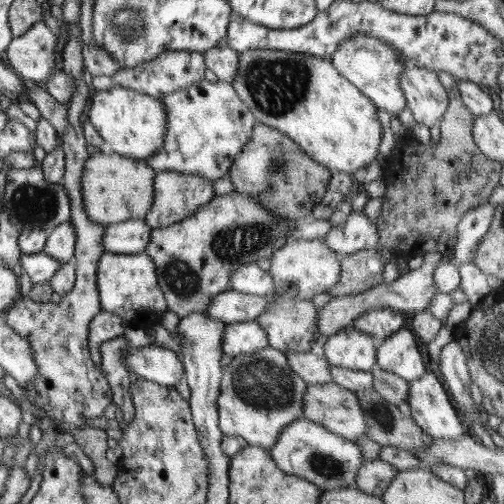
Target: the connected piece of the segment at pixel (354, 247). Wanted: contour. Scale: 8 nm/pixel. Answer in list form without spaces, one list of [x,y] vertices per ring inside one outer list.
[[[351,212],[345,222],[333,226],[323,239],[340,257],[378,246],[377,226],[364,212]]]

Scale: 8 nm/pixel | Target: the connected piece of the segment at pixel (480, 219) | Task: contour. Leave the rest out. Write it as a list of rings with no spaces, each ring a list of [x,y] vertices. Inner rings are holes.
[[[491,203],[481,204],[470,209],[458,223],[456,242],[452,252],[458,263],[472,263],[473,252],[490,228],[495,206]]]

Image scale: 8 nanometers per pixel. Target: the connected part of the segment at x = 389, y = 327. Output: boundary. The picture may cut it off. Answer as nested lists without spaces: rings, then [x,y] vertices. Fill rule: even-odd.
[[[378,308],[362,313],[353,322],[353,328],[375,339],[376,348],[381,342],[404,328],[404,313],[390,308]]]

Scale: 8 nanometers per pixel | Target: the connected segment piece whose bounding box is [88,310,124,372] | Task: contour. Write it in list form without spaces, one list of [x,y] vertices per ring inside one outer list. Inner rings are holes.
[[[100,311],[89,324],[88,344],[91,352],[92,361],[96,368],[102,371],[102,358],[98,350],[102,342],[112,340],[118,336],[124,337],[124,321],[115,314],[106,311]]]

